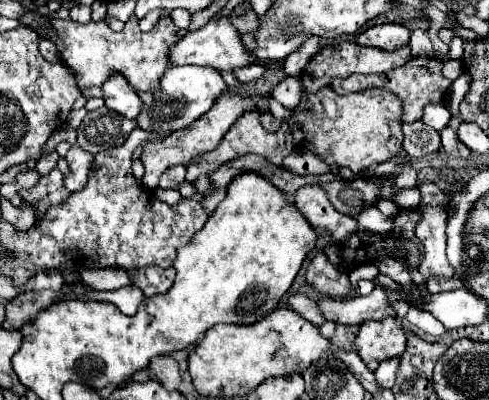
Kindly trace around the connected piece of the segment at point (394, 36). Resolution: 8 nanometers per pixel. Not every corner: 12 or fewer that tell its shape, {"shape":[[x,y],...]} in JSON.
{"shape":[[375,25],[357,35],[363,47],[393,51],[409,45],[409,29]]}

